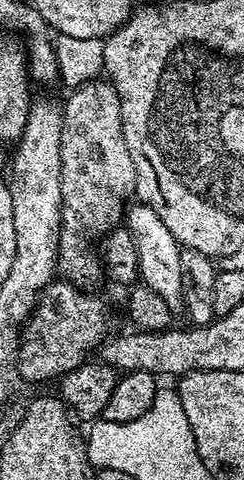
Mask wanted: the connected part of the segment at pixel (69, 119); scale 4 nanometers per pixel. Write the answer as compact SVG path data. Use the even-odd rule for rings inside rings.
M90 79L72 91L74 93L63 101L61 115L61 242L57 245L57 265L62 280L79 289L95 291L105 283L105 272L100 252L93 250L93 241L100 242L106 233L113 232L122 224L127 202L137 188L137 176L135 159L131 159L131 151L127 151L127 139L123 139L121 100L113 82L108 79Z

